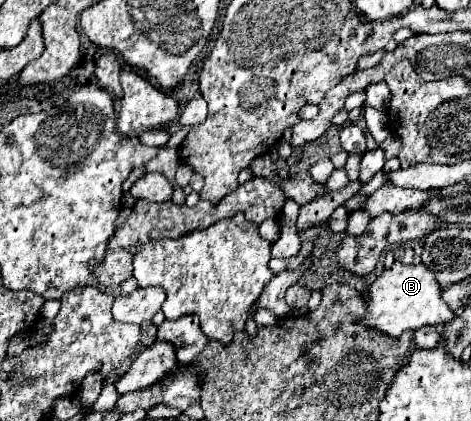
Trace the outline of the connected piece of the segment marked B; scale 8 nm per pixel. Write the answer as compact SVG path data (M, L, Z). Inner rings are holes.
M395 261L391 269L385 269L369 285L365 299L367 313L359 317L359 325L367 325L391 337L399 337L403 331L415 331L423 325L443 325L453 319L453 311L441 299L439 283L423 263L403 265Z

